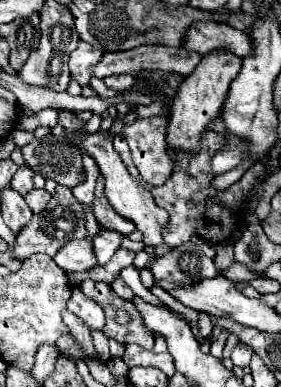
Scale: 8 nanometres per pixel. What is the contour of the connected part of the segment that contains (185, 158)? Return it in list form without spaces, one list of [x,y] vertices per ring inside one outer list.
[[[207,131],[201,135],[201,147],[197,153],[189,155],[189,153],[181,153],[181,151],[179,153],[169,151],[171,159],[173,159],[173,175],[165,185],[151,187],[140,178],[139,171],[133,163],[130,148],[125,143],[125,137],[115,135],[113,145],[119,151],[119,155],[121,155],[121,159],[127,165],[131,175],[139,179],[141,185],[145,185],[153,193],[155,203],[169,213],[169,223],[163,229],[163,241],[169,247],[177,247],[181,243],[187,243],[193,235],[199,235],[201,239],[205,239],[209,243],[225,241],[225,239],[229,239],[235,223],[241,223],[239,215],[235,215],[231,209],[225,209],[221,205],[221,201],[217,197],[217,189],[213,189],[213,185],[211,185],[215,179],[215,173],[211,171],[211,159],[217,151],[221,151],[225,147],[223,143],[225,143],[225,137],[221,133]]]

